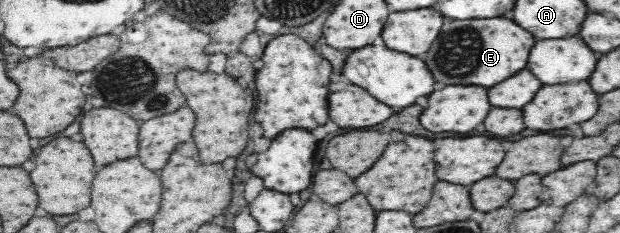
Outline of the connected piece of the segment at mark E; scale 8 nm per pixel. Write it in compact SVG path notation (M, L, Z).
M498 17L498 19L468 19L468 21L446 21L442 27L442 33L426 53L426 65L430 67L430 73L434 75L436 81L444 85L482 85L482 87L492 87L510 75L518 73L520 69L526 67L528 63L528 53L534 45L534 37L518 27L514 21Z

